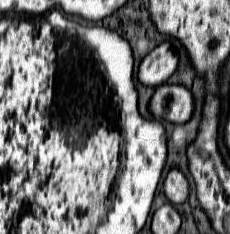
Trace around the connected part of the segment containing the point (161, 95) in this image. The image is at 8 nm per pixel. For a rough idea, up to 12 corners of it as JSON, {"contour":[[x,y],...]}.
{"contour":[[161,84],[149,100],[155,120],[185,124],[191,92]]}

